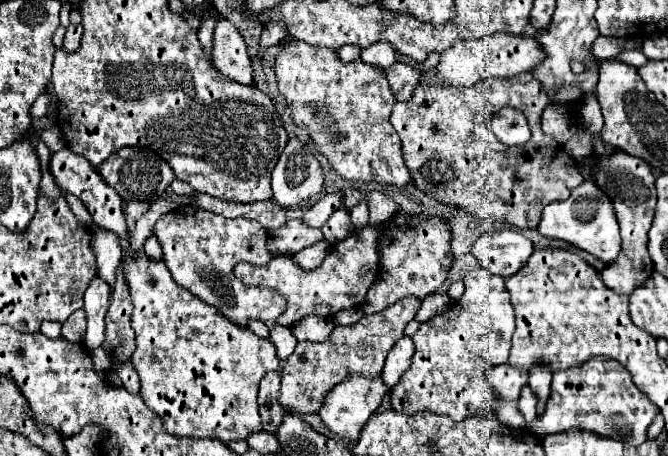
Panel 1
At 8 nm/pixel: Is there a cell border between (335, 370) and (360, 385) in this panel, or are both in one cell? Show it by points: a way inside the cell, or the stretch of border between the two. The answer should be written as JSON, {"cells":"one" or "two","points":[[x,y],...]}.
{"cells":"two","points":[[318,413],[327,393],[349,375],[358,373],[374,378],[380,376]]}

